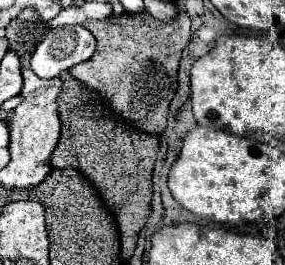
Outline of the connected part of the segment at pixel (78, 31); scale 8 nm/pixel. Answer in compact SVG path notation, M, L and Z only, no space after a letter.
M66 25L50 29L36 47L30 65L38 77L52 79L62 71L92 57L96 49L94 35L82 25Z

